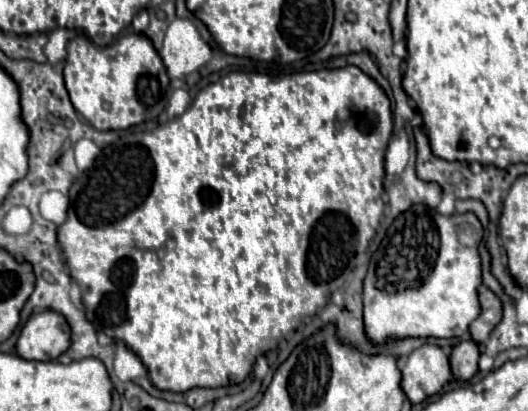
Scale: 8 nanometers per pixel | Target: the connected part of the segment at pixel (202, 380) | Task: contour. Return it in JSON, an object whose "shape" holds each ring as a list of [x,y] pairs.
{"shape":[[[347,66],[347,68],[337,68],[337,70],[319,70],[319,72],[301,72],[301,74],[289,74],[289,76],[279,76],[279,78],[271,78],[267,74],[243,74],[243,72],[231,72],[227,76],[223,76],[219,82],[215,84],[209,84],[207,88],[203,88],[193,104],[187,108],[187,112],[163,126],[157,126],[155,130],[151,132],[137,132],[137,130],[129,130],[129,132],[121,132],[117,136],[113,136],[113,142],[107,142],[103,148],[101,148],[101,154],[99,158],[95,160],[95,164],[79,174],[69,190],[69,198],[71,198],[71,206],[69,206],[69,214],[67,214],[67,220],[65,224],[61,224],[57,228],[57,240],[59,240],[59,246],[63,248],[63,254],[67,258],[67,268],[69,268],[69,276],[79,284],[79,288],[83,290],[83,308],[85,308],[85,316],[87,320],[103,334],[107,334],[109,338],[117,340],[117,342],[123,342],[129,350],[133,350],[143,366],[147,368],[147,374],[149,374],[149,380],[153,382],[155,388],[159,390],[169,390],[169,392],[187,392],[191,388],[197,388],[197,386],[231,386],[231,384],[241,384],[251,372],[253,372],[253,364],[257,360],[257,356],[261,356],[261,352],[267,352],[269,346],[275,348],[279,340],[283,340],[289,332],[293,332],[305,318],[313,316],[319,308],[323,308],[331,294],[341,288],[345,284],[345,276],[353,264],[353,270],[357,266],[357,258],[361,258],[369,246],[369,240],[375,236],[375,230],[379,226],[379,218],[383,214],[383,176],[385,176],[385,170],[383,170],[383,160],[385,160],[385,150],[387,150],[387,144],[389,144],[389,138],[391,138],[391,132],[393,132],[393,120],[391,120],[391,104],[389,104],[389,98],[385,96],[385,92],[367,76],[363,74],[359,68],[355,66]]]}

